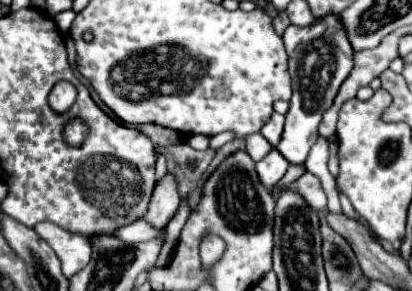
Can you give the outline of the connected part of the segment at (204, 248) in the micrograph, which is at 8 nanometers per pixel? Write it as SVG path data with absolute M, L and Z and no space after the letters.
M211 235L211 237L205 237L203 243L200 245L200 257L204 267L211 267L214 265L223 255L223 249L225 249L225 243Z

